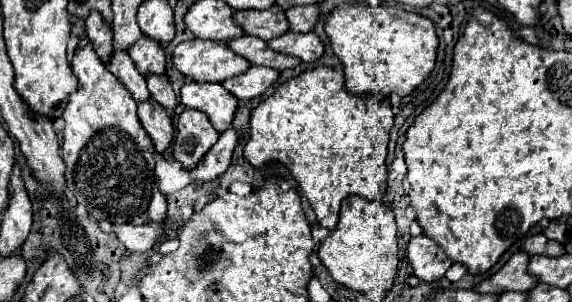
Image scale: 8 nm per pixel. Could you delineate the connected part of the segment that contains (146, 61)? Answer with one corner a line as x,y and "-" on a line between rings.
141,36
141,40
137,40
131,46
129,56
141,76
147,76
147,74
157,74
157,76
163,74
165,76
165,64
167,64
165,54
163,54
163,48
155,40

